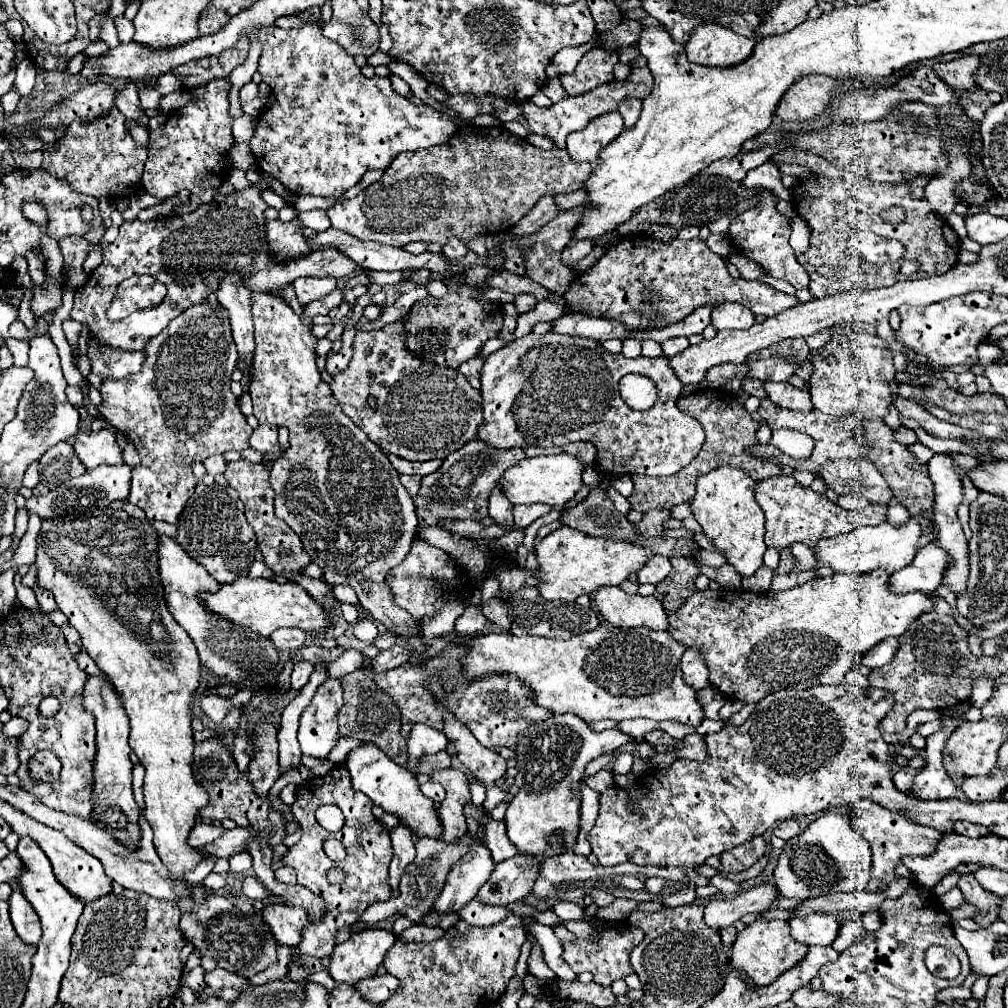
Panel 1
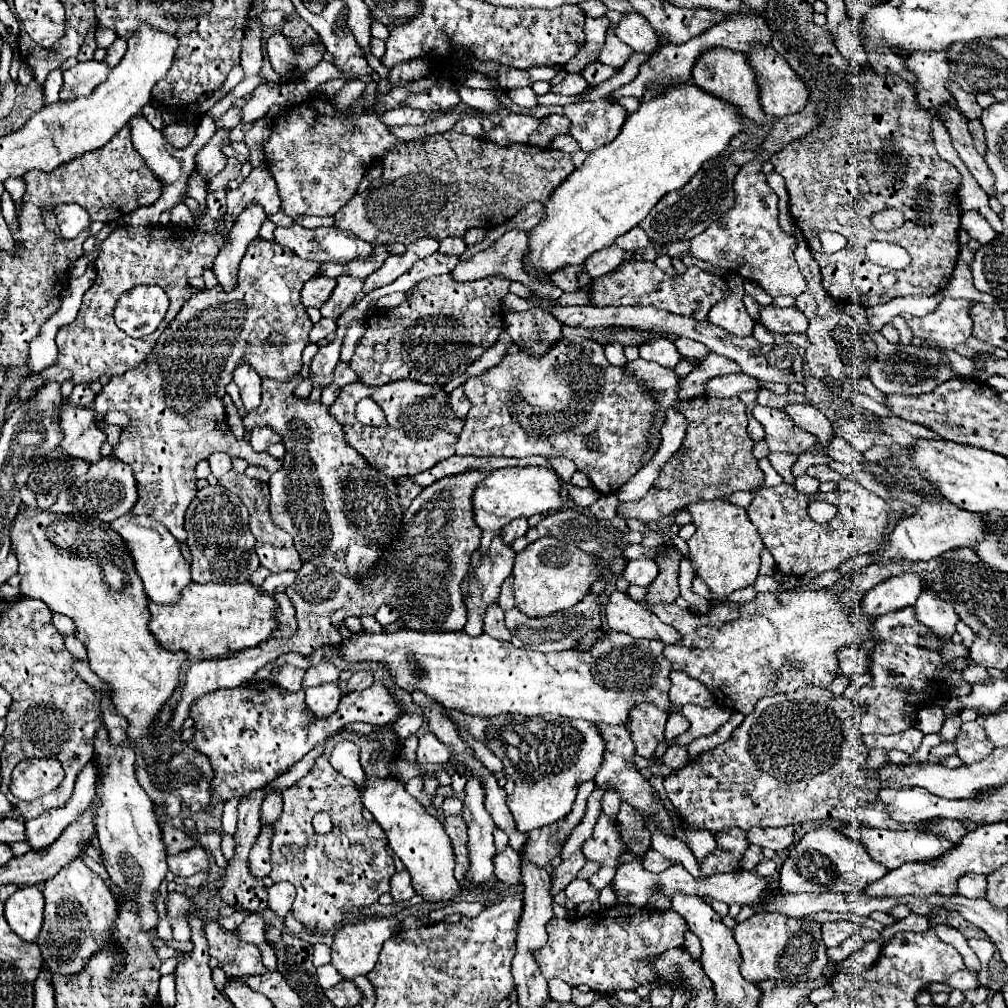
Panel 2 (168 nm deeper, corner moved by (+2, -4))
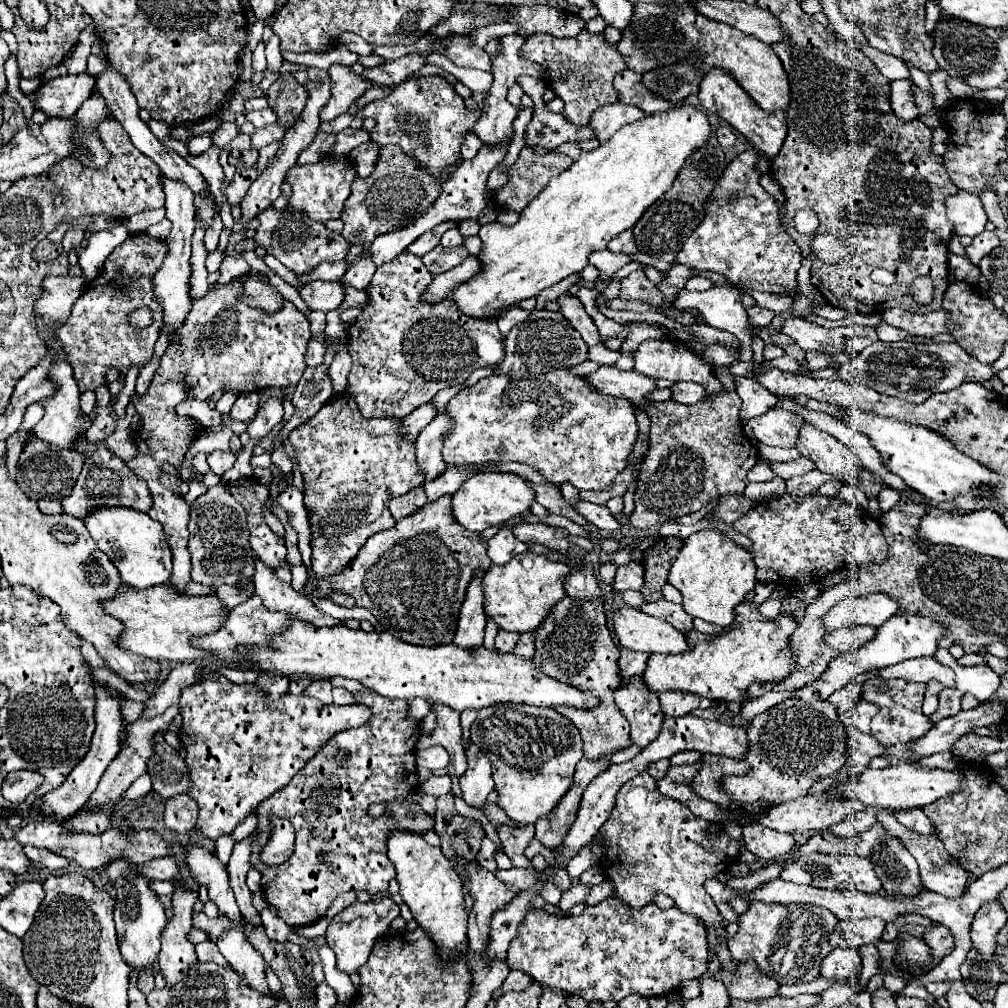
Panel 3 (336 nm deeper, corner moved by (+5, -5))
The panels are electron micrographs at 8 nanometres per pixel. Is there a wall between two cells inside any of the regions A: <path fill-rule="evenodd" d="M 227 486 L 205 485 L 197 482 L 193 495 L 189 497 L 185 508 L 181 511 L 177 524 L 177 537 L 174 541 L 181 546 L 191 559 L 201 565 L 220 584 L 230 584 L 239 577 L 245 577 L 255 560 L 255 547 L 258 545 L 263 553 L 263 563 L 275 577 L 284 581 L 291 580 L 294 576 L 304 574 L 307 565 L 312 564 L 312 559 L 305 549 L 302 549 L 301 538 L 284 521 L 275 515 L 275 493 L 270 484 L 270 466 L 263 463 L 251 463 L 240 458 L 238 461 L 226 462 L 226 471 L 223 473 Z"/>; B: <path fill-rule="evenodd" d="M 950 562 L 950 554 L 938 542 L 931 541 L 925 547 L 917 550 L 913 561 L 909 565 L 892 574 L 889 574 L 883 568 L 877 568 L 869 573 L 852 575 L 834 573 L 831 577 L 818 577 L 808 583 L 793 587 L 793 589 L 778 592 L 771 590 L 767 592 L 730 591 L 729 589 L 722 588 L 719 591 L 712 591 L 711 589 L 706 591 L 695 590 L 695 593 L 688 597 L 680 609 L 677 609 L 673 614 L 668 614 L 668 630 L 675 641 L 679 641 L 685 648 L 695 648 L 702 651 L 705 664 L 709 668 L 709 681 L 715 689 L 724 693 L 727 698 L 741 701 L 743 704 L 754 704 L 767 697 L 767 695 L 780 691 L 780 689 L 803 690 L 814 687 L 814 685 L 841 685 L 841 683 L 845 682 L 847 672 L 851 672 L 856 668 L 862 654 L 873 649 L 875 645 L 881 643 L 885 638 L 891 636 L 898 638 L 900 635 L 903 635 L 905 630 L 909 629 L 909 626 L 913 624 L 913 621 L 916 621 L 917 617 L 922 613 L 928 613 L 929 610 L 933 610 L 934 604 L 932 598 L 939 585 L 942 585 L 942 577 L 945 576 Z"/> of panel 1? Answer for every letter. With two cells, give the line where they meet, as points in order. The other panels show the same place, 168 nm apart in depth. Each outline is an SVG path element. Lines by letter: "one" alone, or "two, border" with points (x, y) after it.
A: two, border (227, 485), (238, 495), (243, 506), (244, 516), (253, 529), (257, 544)
B: two, border (890, 574), (888, 586), (894, 592), (927, 591), (933, 594)

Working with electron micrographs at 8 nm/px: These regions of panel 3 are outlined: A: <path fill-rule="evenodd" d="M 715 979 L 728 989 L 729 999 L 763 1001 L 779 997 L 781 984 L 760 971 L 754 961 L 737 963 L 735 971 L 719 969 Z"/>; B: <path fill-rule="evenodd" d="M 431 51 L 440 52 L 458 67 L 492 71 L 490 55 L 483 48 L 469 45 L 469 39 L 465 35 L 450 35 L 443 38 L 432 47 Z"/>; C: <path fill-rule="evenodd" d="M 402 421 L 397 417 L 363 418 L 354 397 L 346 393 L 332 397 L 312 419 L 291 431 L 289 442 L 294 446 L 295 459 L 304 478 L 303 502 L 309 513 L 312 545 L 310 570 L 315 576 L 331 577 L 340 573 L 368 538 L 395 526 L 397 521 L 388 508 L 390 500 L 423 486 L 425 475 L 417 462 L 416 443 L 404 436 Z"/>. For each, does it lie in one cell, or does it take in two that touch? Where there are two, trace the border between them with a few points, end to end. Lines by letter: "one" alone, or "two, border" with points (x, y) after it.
A: one
B: one
C: one

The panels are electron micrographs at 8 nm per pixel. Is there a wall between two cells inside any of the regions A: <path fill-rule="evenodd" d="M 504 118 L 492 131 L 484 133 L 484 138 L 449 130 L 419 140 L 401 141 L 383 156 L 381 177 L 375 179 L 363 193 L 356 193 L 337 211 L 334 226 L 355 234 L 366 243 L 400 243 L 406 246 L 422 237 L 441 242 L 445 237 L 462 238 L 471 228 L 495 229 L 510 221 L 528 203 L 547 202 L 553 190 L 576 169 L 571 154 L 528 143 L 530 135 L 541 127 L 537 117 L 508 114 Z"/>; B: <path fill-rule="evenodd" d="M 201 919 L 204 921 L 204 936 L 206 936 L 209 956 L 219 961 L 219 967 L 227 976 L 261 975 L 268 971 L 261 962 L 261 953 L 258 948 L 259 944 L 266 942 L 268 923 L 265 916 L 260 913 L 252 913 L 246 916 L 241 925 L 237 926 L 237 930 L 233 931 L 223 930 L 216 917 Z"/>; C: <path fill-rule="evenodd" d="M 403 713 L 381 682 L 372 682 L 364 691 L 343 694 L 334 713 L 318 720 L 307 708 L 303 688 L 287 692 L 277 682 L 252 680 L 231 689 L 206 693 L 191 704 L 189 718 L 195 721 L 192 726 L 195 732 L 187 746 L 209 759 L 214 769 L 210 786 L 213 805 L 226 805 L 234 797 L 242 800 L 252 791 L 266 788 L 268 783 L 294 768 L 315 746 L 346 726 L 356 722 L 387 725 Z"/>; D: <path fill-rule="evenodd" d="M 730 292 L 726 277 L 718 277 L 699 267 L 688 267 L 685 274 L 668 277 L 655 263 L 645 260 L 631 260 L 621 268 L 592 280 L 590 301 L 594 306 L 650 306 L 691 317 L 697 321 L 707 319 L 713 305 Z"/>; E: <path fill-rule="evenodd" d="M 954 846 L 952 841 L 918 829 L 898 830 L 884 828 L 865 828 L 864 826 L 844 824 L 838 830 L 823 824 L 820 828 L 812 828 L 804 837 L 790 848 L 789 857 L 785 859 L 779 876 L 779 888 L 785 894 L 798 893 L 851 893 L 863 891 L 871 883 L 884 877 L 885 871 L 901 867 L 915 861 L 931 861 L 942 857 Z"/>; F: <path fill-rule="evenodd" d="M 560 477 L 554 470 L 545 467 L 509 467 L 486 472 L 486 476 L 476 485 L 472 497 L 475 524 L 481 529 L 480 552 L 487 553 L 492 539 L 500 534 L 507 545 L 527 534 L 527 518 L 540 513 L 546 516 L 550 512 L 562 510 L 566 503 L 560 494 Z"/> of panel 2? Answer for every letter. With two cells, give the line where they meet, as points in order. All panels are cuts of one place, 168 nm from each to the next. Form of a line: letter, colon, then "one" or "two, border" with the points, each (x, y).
A: two, border (484, 138), (500, 145), (527, 143)
B: two, border (236, 930), (235, 933), (242, 940), (254, 943), (257, 946)
C: one
D: one
E: two, border (837, 832), (857, 842), (885, 870)
F: two, border (526, 518), (524, 516), (514, 518), (500, 533)

